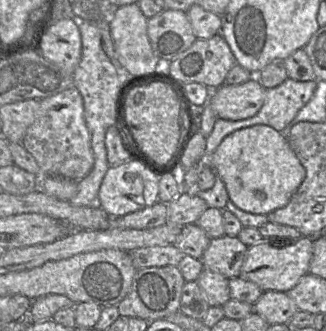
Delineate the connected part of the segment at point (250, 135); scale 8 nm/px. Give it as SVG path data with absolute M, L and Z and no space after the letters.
M254 125L242 128L227 135L212 156L207 157L209 164L225 184L229 199L239 209L252 214L268 215L272 211L287 205L305 178L305 169L287 138L268 125Z

